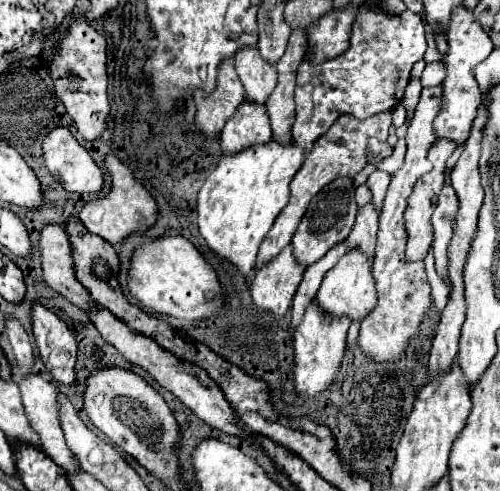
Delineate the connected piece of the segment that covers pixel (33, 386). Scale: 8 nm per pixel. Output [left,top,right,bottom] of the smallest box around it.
[19,375,81,475]

